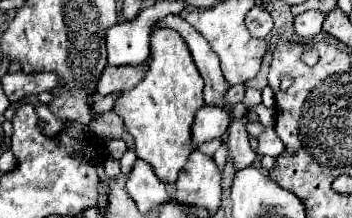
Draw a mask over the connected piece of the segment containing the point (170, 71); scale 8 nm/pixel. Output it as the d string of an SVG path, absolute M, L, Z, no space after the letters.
M156 29L152 39L152 61L144 81L134 89L122 93L114 111L124 119L126 131L134 137L136 155L152 165L156 177L162 183L174 183L178 171L194 151L190 139L196 111L204 105L202 87L204 81L192 61L192 55L184 39L172 29Z

